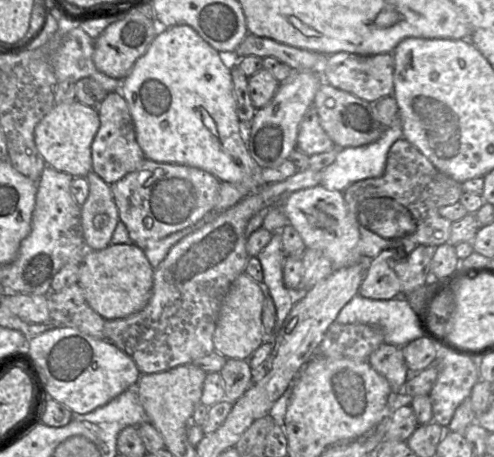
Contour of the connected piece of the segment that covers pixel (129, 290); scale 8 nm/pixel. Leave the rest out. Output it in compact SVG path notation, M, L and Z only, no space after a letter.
M110 244L103 250L86 250L80 262L78 284L86 303L105 320L128 317L141 311L149 302L154 269L137 245Z

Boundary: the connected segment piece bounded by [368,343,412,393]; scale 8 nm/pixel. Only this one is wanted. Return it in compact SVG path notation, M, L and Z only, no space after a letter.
M383 343L368 357L368 363L380 375L386 378L393 393L402 392L410 373L402 348Z

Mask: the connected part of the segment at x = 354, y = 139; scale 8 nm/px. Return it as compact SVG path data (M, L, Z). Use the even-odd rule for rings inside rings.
M321 81L312 106L318 113L321 127L340 149L367 145L381 137L386 127L382 125L374 104Z

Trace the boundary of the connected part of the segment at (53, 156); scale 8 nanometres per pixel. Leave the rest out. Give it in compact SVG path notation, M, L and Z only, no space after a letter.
M79 101L55 104L34 130L34 141L46 165L74 177L86 177L92 172L91 145L99 129L97 108Z

